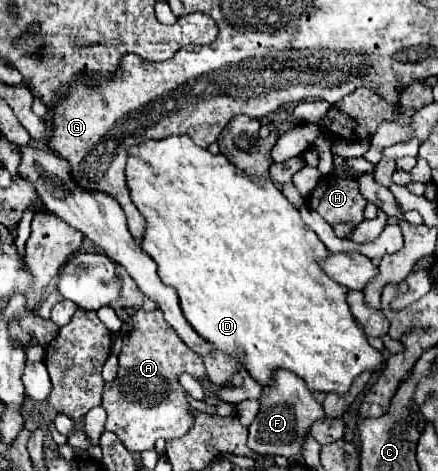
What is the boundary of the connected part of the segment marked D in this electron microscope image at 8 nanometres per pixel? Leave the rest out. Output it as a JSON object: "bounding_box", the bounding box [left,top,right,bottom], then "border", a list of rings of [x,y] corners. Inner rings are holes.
{"bounding_box":[125,136,383,394],"border":[[[171,136],[171,138],[151,140],[151,142],[141,142],[139,146],[131,146],[131,154],[129,154],[129,160],[125,166],[125,180],[127,180],[131,200],[137,206],[137,210],[143,214],[145,224],[147,224],[147,230],[141,240],[141,250],[147,252],[157,262],[161,282],[177,290],[177,296],[179,296],[179,302],[181,302],[187,322],[195,328],[197,334],[201,334],[205,340],[209,340],[217,350],[227,352],[233,358],[237,356],[237,350],[241,348],[243,350],[241,358],[245,360],[245,366],[247,366],[251,378],[255,378],[259,384],[263,384],[263,386],[273,384],[271,374],[277,368],[285,368],[285,370],[295,372],[299,378],[303,378],[311,392],[321,390],[321,392],[347,394],[349,386],[357,374],[361,374],[365,370],[375,372],[381,366],[381,362],[383,362],[381,352],[375,350],[373,346],[369,346],[365,332],[355,322],[355,318],[349,310],[347,288],[337,284],[335,280],[331,280],[317,264],[317,258],[329,256],[329,250],[323,246],[319,236],[301,220],[299,210],[281,194],[279,186],[275,186],[271,180],[247,178],[247,174],[243,174],[239,168],[235,168],[223,154],[211,154],[209,150],[195,146],[189,136]]]}

